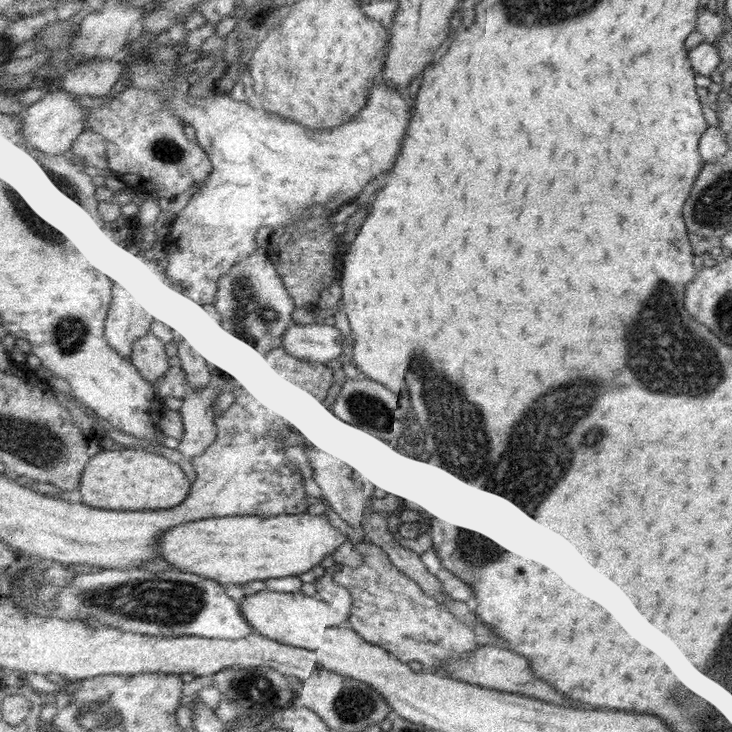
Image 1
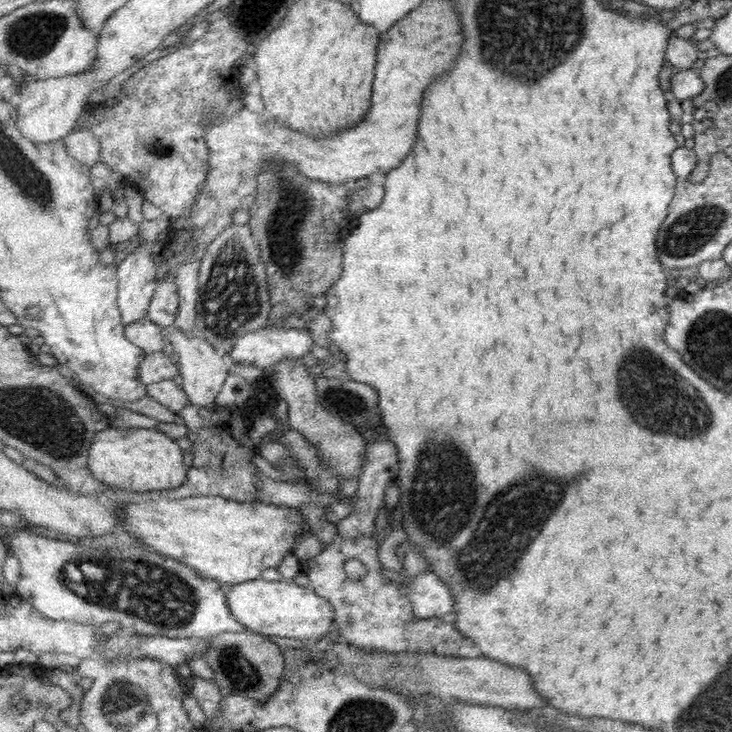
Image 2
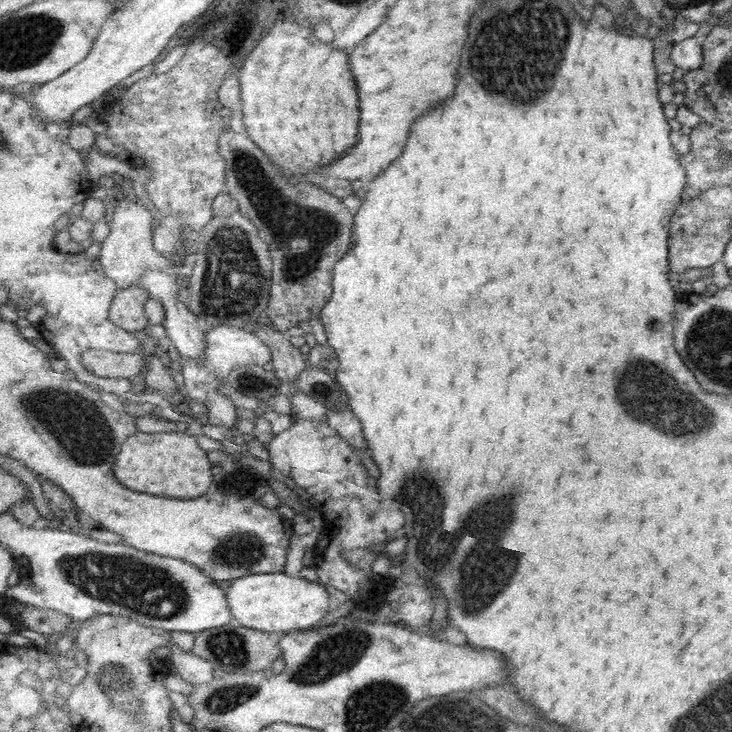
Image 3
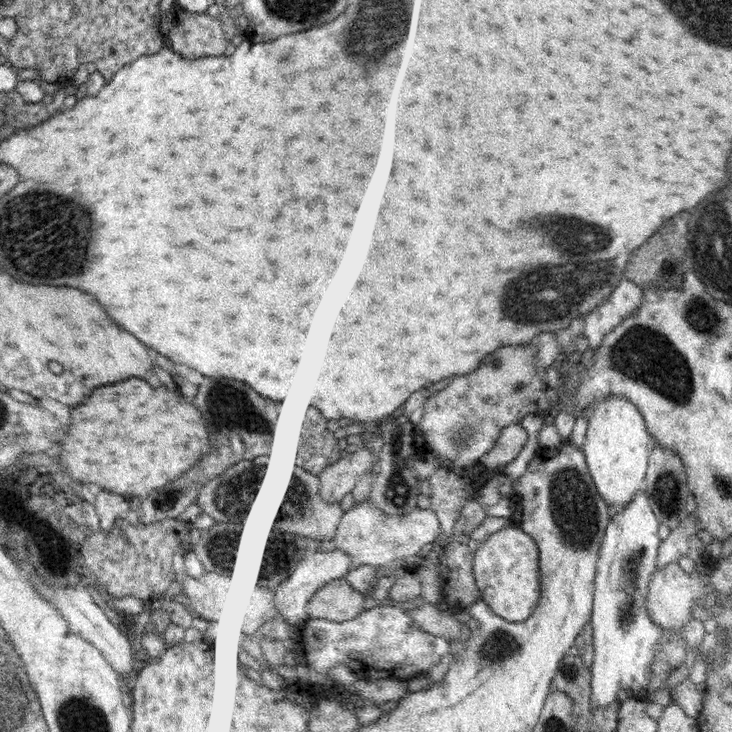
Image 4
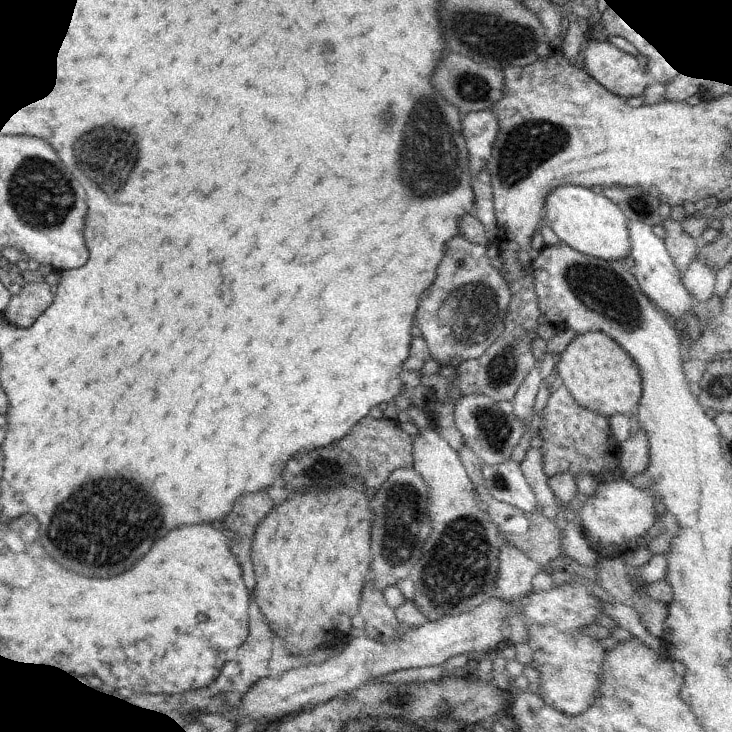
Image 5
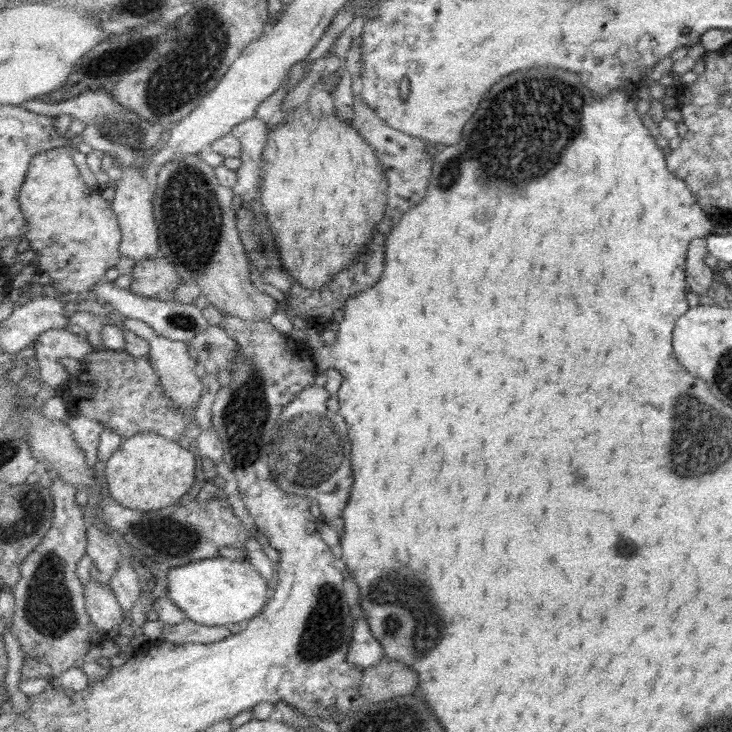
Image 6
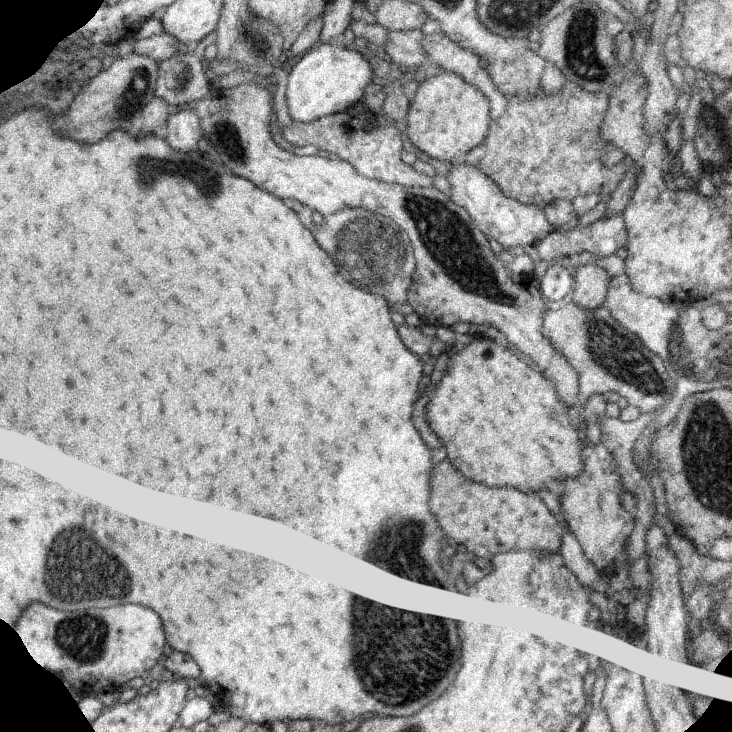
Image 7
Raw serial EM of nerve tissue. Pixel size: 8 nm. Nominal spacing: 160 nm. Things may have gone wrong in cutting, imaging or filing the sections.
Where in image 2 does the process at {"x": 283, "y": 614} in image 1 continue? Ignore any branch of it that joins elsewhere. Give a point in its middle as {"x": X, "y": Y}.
{"x": 277, "y": 608}

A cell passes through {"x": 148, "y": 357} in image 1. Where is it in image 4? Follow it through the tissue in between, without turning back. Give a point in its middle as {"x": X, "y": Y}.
{"x": 336, "y": 600}

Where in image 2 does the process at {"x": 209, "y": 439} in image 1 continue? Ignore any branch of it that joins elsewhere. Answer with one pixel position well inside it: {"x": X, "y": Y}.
{"x": 205, "y": 373}

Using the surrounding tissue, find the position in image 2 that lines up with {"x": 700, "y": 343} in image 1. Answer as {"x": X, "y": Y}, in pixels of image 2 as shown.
{"x": 678, "y": 374}

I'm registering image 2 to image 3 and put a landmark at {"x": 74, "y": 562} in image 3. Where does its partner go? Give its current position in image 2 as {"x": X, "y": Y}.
{"x": 68, "y": 565}

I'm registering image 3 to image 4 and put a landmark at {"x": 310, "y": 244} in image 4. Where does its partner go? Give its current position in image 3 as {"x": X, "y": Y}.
{"x": 479, "y": 330}

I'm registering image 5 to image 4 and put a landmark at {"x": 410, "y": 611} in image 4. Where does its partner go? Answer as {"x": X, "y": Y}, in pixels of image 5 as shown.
{"x": 582, "y": 483}

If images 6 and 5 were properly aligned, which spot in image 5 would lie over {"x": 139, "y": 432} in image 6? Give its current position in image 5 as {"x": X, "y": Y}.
{"x": 598, "y": 412}

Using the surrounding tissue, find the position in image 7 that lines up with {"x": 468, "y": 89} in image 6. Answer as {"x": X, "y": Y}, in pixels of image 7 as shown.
{"x": 483, "y": 641}

